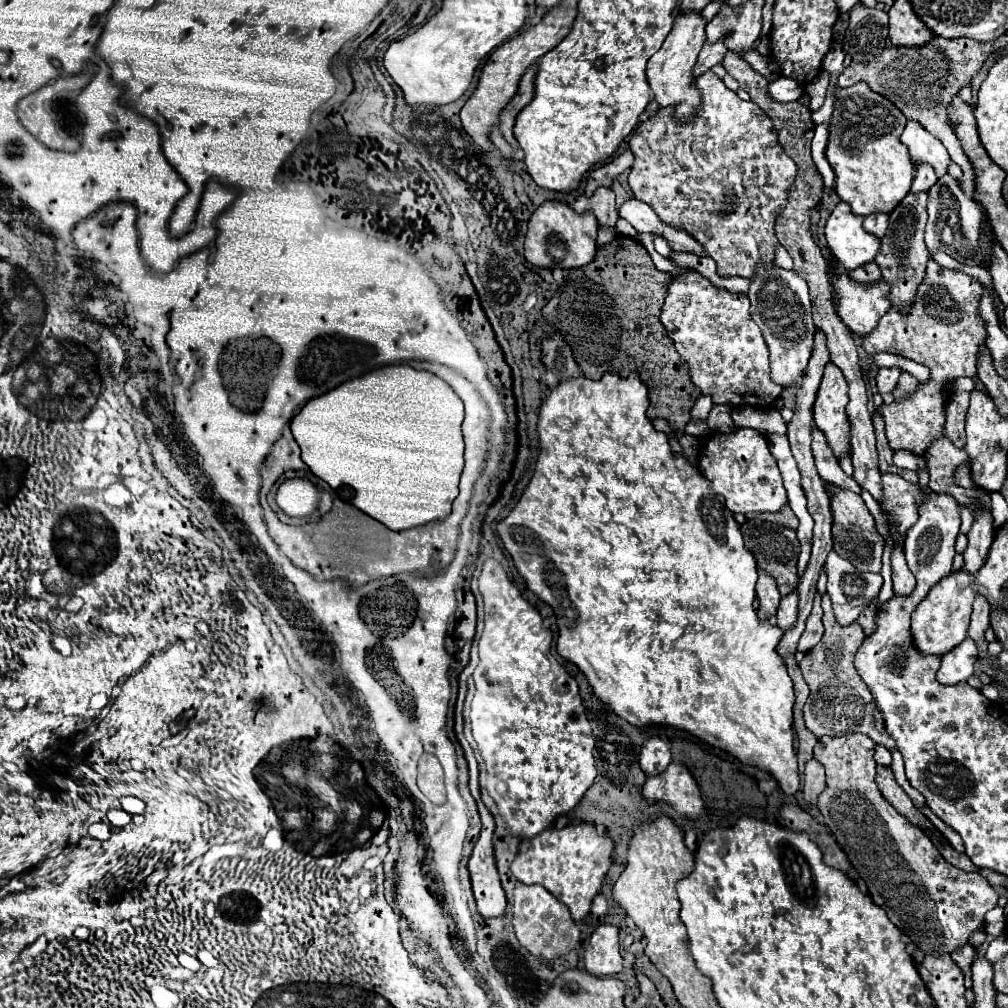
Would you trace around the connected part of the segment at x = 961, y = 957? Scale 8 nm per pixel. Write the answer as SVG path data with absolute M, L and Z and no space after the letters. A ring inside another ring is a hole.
M963 945L963 947L957 949L957 957L955 957L955 963L963 969L963 973L965 973L965 977L967 977L967 983L965 983L967 989L971 987L969 977L971 977L971 961L973 961L973 955L975 955L975 947Z

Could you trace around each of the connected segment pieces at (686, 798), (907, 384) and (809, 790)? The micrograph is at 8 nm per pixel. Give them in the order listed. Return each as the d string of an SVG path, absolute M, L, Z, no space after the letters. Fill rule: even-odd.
M671 763L659 777L649 777L643 785L643 797L649 803L669 803L679 815L691 821L695 821L703 809L699 787L689 769L681 763Z
M901 373L899 381L897 381L897 387L895 387L895 391L893 391L895 399L899 401L899 397L905 397L907 393L911 393L911 389L915 389L917 383L919 383L919 381L917 381L913 375L909 375L909 373Z
M811 759L805 765L805 777L803 777L805 803L815 805L817 797L821 795L823 789L825 789L825 769L815 759Z

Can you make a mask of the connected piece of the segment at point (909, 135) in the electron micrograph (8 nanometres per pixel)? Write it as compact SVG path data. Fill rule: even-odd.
M907 121L905 129L901 133L901 141L907 145L913 163L927 161L935 167L937 175L947 173L951 157L949 157L945 145L935 135L927 133L927 129L923 129L919 123Z

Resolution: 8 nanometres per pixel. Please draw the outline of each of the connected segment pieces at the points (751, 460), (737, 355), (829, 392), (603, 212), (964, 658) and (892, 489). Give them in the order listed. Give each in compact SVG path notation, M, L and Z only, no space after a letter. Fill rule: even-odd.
M735 429L733 433L715 433L701 451L701 473L711 481L713 489L725 497L725 505L733 513L779 511L787 503L781 473L769 453L767 439L755 429Z
M689 271L673 277L673 281L667 285L667 295L659 319L663 321L667 337L671 337L681 357L681 363L689 367L691 381L699 387L703 395L711 395L715 405L731 405L731 407L751 405L769 409L781 397L783 387L779 387L769 377L769 351L763 341L763 335L759 333L759 327L751 321L747 295L719 289L703 275Z
M827 363L821 387L817 391L817 401L813 405L813 419L819 431L825 433L827 445L833 449L833 455L839 457L851 457L851 445L849 445L849 419L845 413L845 405L849 401L847 397L847 383L843 381L843 375L835 365Z
M601 189L603 193L595 193L593 197L577 197L573 203L575 213L595 213L599 227L615 227L619 215L615 209L615 193L611 189Z
M967 637L951 653L941 657L941 667L937 671L937 681L943 685L957 685L973 675L973 665L977 661L977 645Z
M885 473L883 493L883 513L893 515L895 521L899 521L899 533L907 533L907 529L917 521L917 503L923 499L923 491L919 489L919 485L905 481L901 475Z

